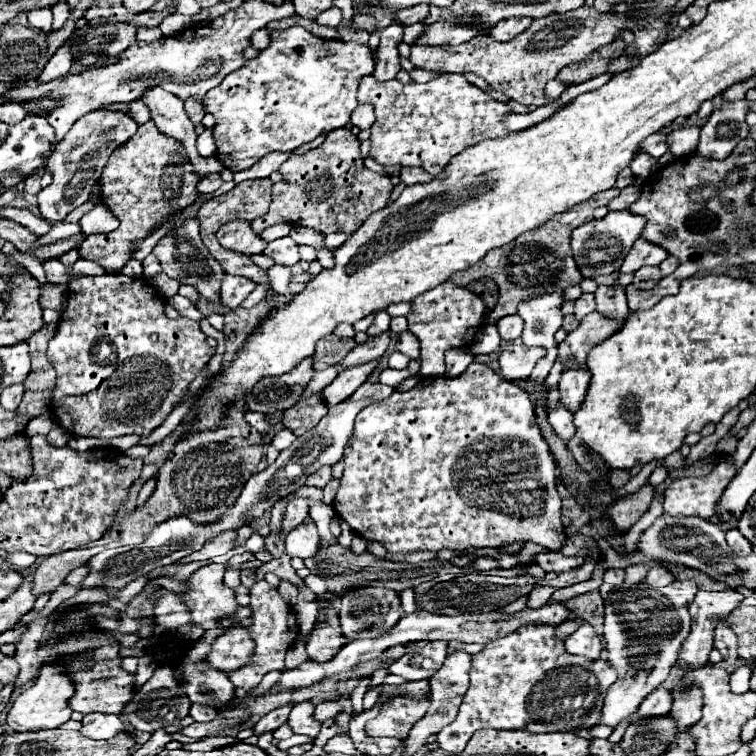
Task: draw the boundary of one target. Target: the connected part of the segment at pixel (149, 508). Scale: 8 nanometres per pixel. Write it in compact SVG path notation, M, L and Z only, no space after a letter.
M239 397L231 405L237 405L237 423L231 419L231 411L225 409L225 421L223 427L217 427L215 431L203 431L197 435L189 435L187 439L179 441L169 457L165 459L163 467L157 473L157 487L155 493L147 499L145 507L133 509L125 519L115 523L101 539L95 543L87 543L87 547L71 549L59 555L47 557L39 567L35 569L35 595L55 591L65 577L79 565L85 565L91 555L97 555L103 549L119 547L119 545L131 545L131 543L143 543L149 535L149 531L167 521L169 517L187 515L191 521L209 523L221 517L239 497L245 481L257 473L257 465L263 457L263 435L249 427L243 419L245 413L245 399Z

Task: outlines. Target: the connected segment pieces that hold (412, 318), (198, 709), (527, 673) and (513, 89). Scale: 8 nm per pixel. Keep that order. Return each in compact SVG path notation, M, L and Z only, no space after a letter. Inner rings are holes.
M447 279L435 289L425 291L423 295L411 301L411 311L407 315L409 331L421 341L421 375L439 377L445 375L445 351L453 347L469 347L475 341L475 331L483 327L487 317L485 303L471 293L467 287L459 287Z
M191 705L191 711L189 715L195 719L195 721L211 721L217 711L213 707L203 707L203 705Z
M523 625L515 633L487 643L485 651L471 657L471 685L463 697L459 715L453 723L443 727L437 735L437 743L447 753L463 751L471 735L479 729L521 729L533 733L551 731L581 731L591 729L599 723L599 711L603 707L603 695L607 687L615 683L617 671L607 661L593 661L565 653L563 641L553 637L555 627L551 625Z
M581 7L569 11L567 15L549 15L535 19L533 25L511 41L495 41L491 35L475 35L461 47L421 47L411 45L411 63L417 69L437 71L437 73L475 73L483 77L495 91L511 95L523 105L545 105L543 89L547 81L555 79L557 73L571 65L581 63L599 47L613 43L621 31L635 31L643 27L639 19L623 19L613 11L601 13L593 7Z

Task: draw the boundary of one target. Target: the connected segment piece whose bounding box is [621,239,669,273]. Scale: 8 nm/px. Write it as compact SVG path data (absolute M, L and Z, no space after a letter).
M637 239L621 265L621 273L633 273L645 265L659 265L667 257L669 253L663 247L653 245L651 241L645 239Z

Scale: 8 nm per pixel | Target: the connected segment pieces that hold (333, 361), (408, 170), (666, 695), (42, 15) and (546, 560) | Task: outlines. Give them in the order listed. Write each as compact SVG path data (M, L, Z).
M329 335L327 339L321 339L313 353L313 371L321 371L327 369L329 365L337 365L353 347L355 341L347 337Z
M403 167L401 169L401 181L405 185L415 185L415 183L427 183L431 181L433 175L429 175L425 169L421 167Z
M663 687L655 689L641 705L639 705L639 719L651 719L651 717L663 717L671 709L671 693Z
M47 7L35 9L35 11L29 11L27 17L29 17L31 27L41 29L43 33L49 33L51 31L51 9L47 9Z
M539 553L537 555L537 565L549 573L563 573L575 567L581 567L581 563L585 563L585 555L575 555L575 557L565 557L561 553Z

